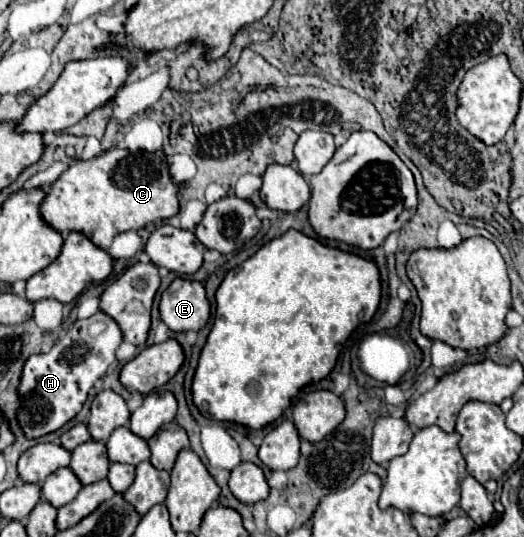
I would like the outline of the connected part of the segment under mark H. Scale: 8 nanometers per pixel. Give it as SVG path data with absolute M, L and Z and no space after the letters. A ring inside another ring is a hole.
M97 312L87 320L77 320L49 354L35 354L23 366L23 378L19 386L21 410L19 424L27 438L39 438L67 424L87 400L91 386L105 376L111 364L117 362L117 348L123 342L123 332L111 316Z

